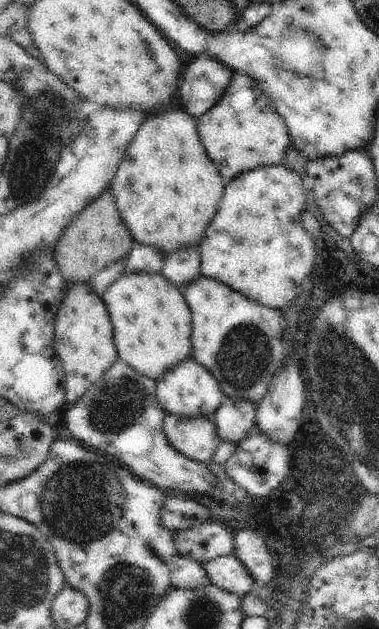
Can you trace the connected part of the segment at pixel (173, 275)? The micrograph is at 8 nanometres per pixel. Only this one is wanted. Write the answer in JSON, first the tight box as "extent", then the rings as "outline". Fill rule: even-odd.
{"extent":[162,246,203,291],"outline":[[[201,246],[180,250],[166,260],[162,274],[181,290],[185,291],[185,288],[189,287],[195,279],[203,276],[200,248]]]}

